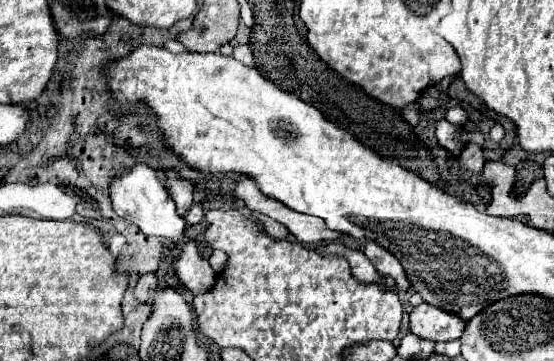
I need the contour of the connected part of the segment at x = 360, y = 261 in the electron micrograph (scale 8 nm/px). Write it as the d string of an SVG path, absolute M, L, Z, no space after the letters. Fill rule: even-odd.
M329 243L325 247L319 247L321 253L341 253L349 265L351 265L351 271L353 271L353 277L357 277L357 281L361 283L381 283L381 275L375 271L373 263L369 263L369 259L365 257L363 251L357 251L357 249L347 249L339 243Z

